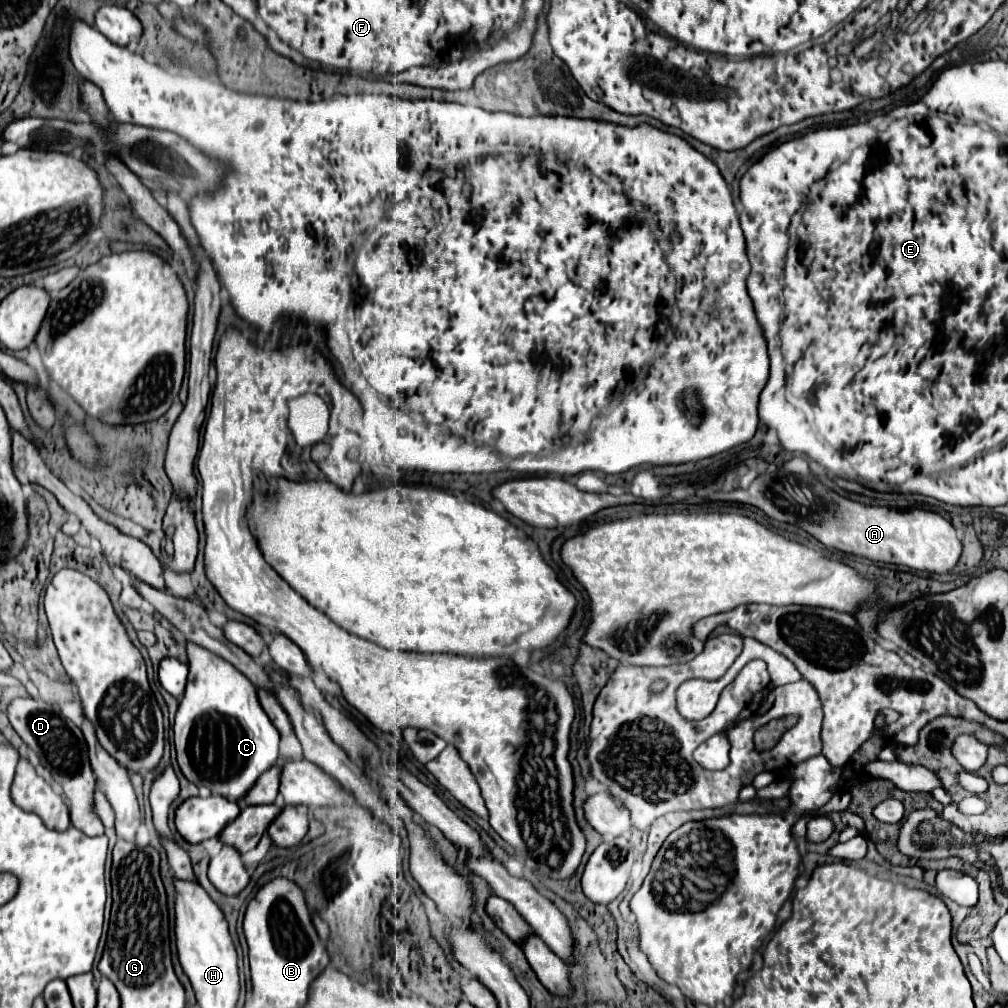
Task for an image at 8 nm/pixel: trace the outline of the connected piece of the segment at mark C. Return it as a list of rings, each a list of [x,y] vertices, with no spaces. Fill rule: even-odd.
[[[188,644],[188,658],[188,684],[174,720],[174,744],[178,766],[192,784],[206,786],[212,794],[220,794],[232,802],[238,802],[248,794],[258,776],[276,764],[280,734],[268,720],[266,712],[260,708],[254,684],[236,668],[232,668],[232,664],[220,660],[220,656],[212,656],[212,652],[208,652],[206,648],[196,648],[196,644]]]

